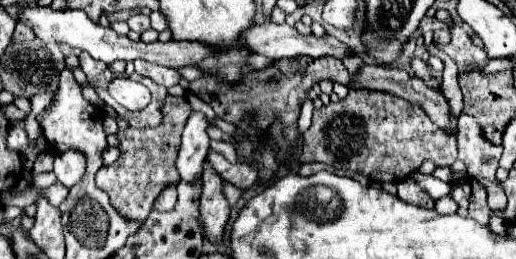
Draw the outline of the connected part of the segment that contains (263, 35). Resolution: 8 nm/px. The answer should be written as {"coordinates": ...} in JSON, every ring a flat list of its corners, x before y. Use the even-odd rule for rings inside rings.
{"coordinates":[[268,22,268,24,262,24,262,26,252,26,244,34,244,42,250,46,252,52,264,54,264,56,270,56,270,58,276,58,276,60,280,60,280,58,298,58,298,56,314,56,314,58,318,58,318,56,334,56,334,58,344,58,346,54,352,54,334,36,328,36,328,34,324,38,316,38,314,34,302,36,294,26,274,24,274,22]]}

